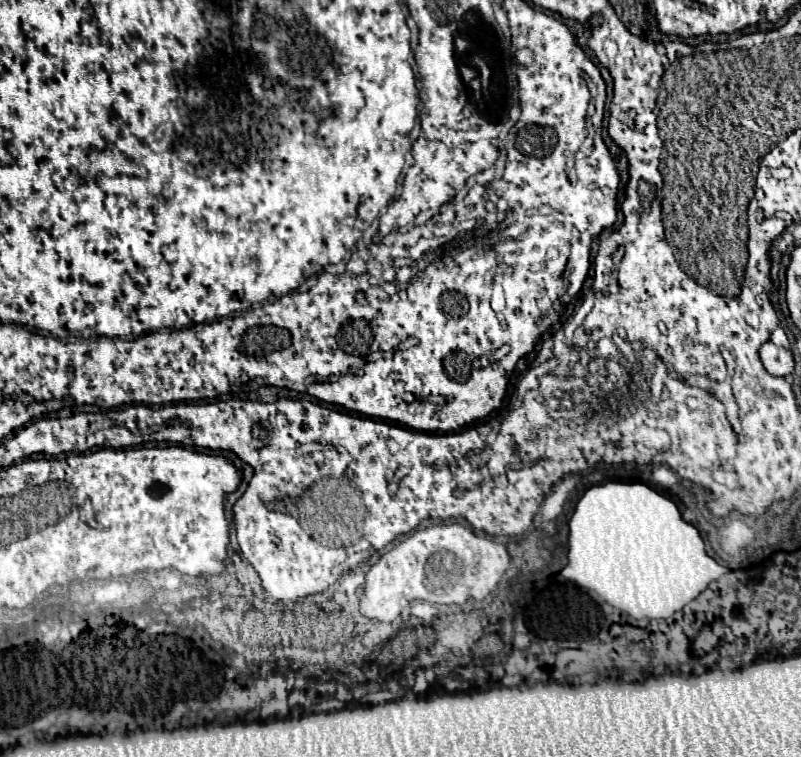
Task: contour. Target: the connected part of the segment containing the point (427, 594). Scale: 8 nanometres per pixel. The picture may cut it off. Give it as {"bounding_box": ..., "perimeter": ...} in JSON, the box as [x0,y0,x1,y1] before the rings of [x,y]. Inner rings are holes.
{"bounding_box":[360,523,510,623],"perimeter":[[[460,523],[434,525],[408,535],[392,551],[384,553],[378,563],[366,573],[364,595],[360,599],[360,613],[366,619],[390,623],[400,611],[416,599],[430,603],[454,603],[486,599],[508,569],[510,557],[502,543],[490,537],[476,535],[470,527]],[[452,583],[452,597],[448,587]],[[448,585],[448,587],[446,587]]]}

